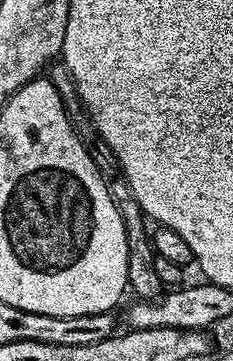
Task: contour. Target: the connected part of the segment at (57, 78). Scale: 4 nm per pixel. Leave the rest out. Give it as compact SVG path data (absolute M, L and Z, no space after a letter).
M56 61L48 66L47 77L51 80L54 88L57 89L58 95L62 97L66 115L70 118L75 132L81 137L83 143L90 145L88 151L93 157L94 163L98 166L99 172L102 173L102 180L105 181L106 188L109 189L110 196L113 197L114 204L117 205L122 224L125 225L126 245L129 252L128 288L132 293L134 291L137 294L135 296L144 302L159 298L164 292L165 285L157 275L156 254L150 241L149 229L147 231L145 227L147 219L140 207L140 202L133 196L133 191L129 188L127 178L123 175L123 171L120 169L116 158L113 157L112 151L105 145L103 140L98 138L96 129L91 124L90 115L83 109L83 103L77 93L76 83L73 81L72 75L68 73L67 67L61 61Z

